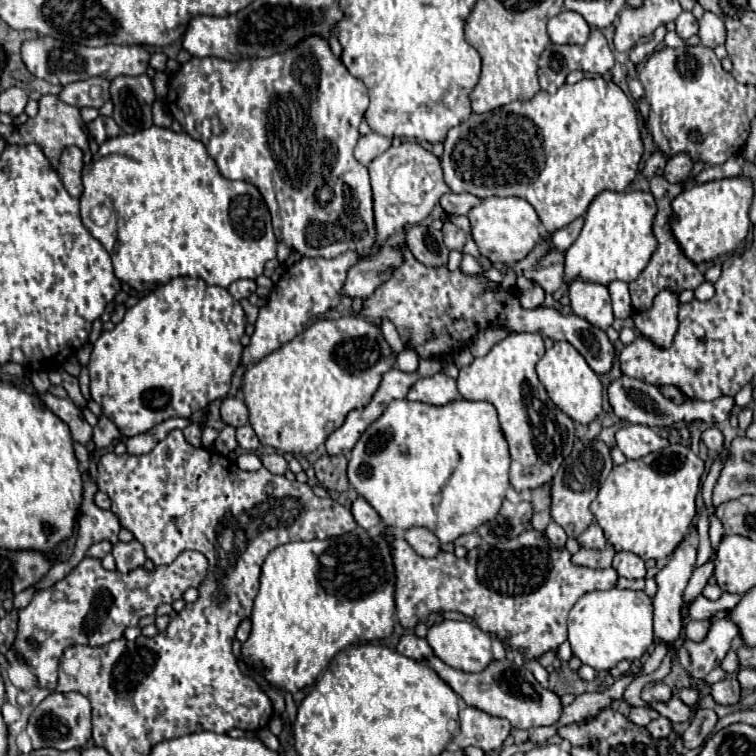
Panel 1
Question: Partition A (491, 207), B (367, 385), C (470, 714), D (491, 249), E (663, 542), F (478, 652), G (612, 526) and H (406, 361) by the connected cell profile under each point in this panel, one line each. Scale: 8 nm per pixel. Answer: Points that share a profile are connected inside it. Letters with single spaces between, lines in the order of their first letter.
A D
B
C
E G
F
H

